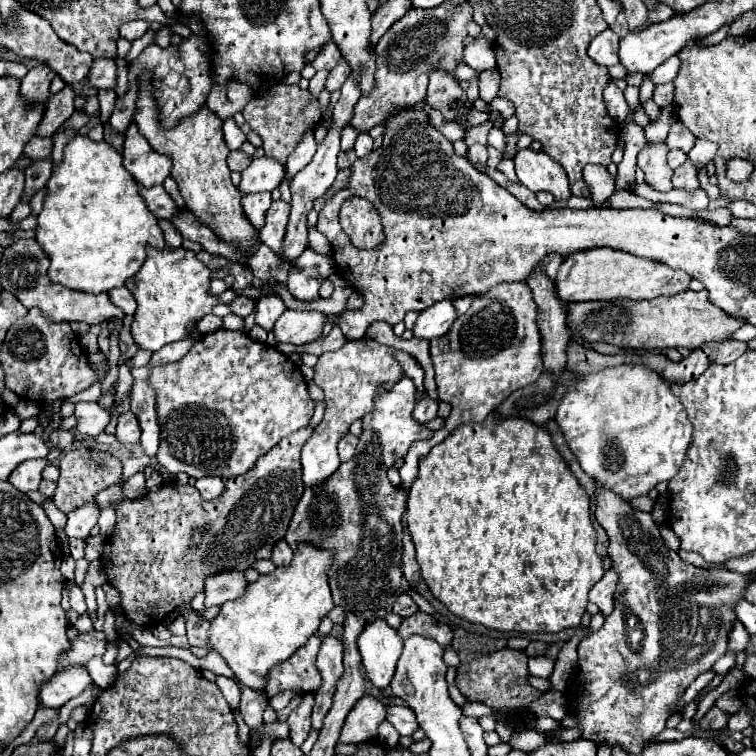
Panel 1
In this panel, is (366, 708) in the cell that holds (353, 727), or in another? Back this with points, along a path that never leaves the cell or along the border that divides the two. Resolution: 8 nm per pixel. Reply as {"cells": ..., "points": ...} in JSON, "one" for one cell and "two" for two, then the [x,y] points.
{"cells":"one","points":[[357,717]]}

